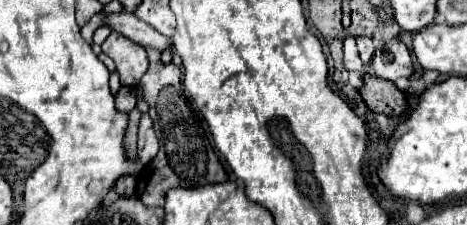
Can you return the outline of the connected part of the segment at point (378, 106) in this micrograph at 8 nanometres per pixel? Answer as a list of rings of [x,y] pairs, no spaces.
[[[366,73],[360,93],[372,113],[400,117],[408,111],[406,95],[392,81],[384,81]]]

